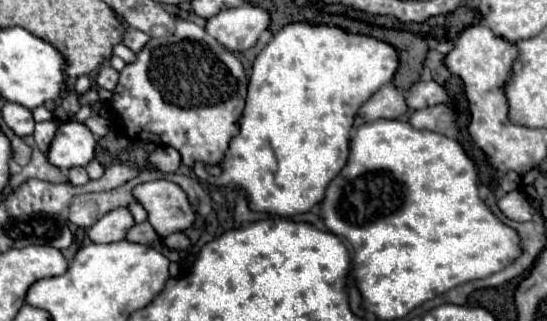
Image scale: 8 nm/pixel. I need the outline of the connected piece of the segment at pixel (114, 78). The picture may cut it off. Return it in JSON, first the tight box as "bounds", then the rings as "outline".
{"bounds":[96,65,118,91],"outline":[[[102,65],[100,73],[96,77],[96,85],[106,91],[114,91],[116,83],[118,83],[118,71],[114,71],[110,65]]]}

